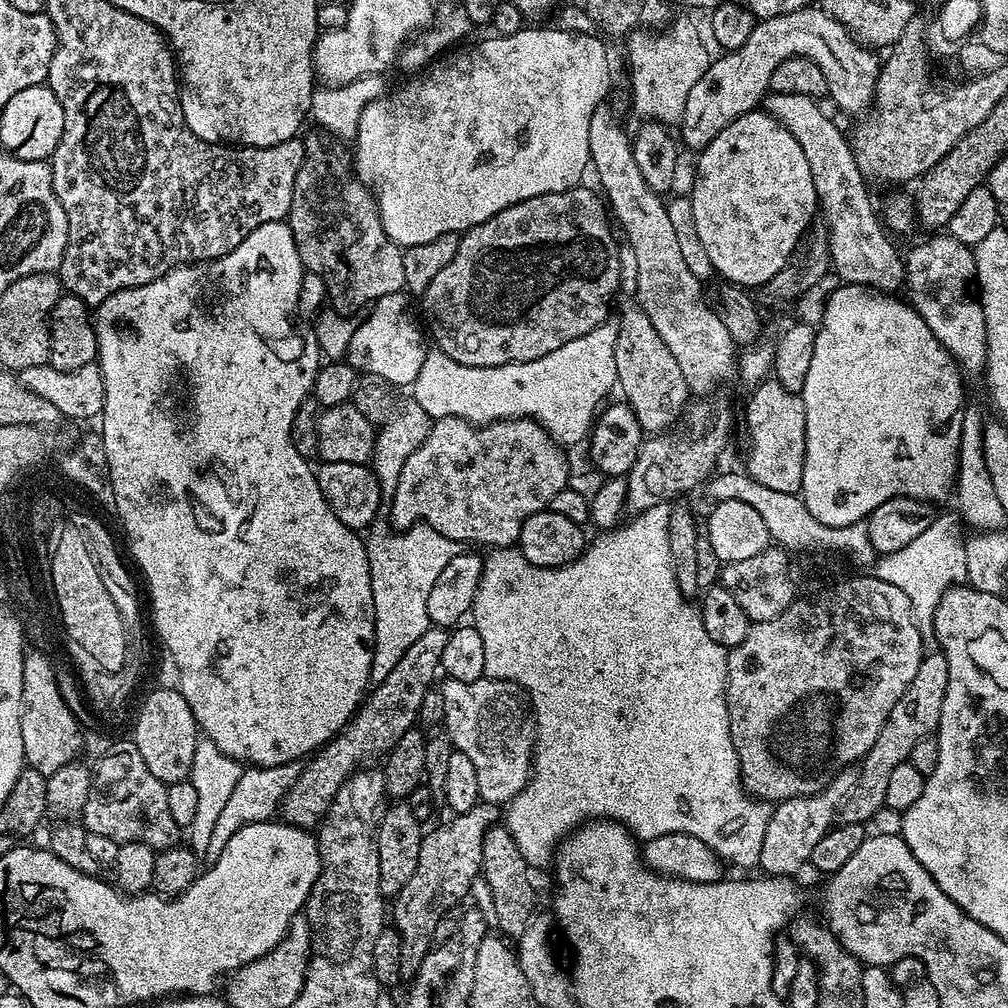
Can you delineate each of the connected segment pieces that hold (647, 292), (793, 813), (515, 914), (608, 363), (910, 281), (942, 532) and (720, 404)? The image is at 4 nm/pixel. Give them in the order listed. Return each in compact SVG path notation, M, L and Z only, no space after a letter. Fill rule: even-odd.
M608 106L594 110L590 118L590 164L600 175L603 195L615 223L624 227L628 235L626 244L634 248L635 260L638 261L635 301L646 312L670 353L674 354L686 378L689 393L696 395L697 392L698 397L704 398L715 393L715 388L723 380L737 375L738 346L730 338L730 330L726 330L722 318L718 318L709 297L708 300L704 297L705 285L690 274L678 247L667 203L661 193L646 186L638 162L634 162L632 142L633 137L624 133L619 118Z
M855 767L843 768L821 792L781 800L772 808L772 817L766 826L766 838L762 838L758 861L759 867L767 875L792 878L803 864L807 865L811 861L814 846L818 846L818 841L837 823L838 809L848 791L855 786L857 775Z
M506 826L489 828L484 837L484 866L482 880L488 883L488 896L492 899L492 912L496 915L496 924L501 933L508 938L518 938L526 934L532 917L537 915L536 888L532 885L533 873L518 851L510 830Z
M605 322L590 330L590 334L582 334L582 338L574 338L574 342L558 346L558 350L550 350L550 354L542 354L542 358L534 358L521 364L509 362L489 368L462 366L462 362L454 362L454 358L450 358L444 352L429 350L422 362L422 370L418 370L418 378L410 386L410 392L416 395L414 403L422 406L422 410L433 421L453 416L483 426L495 424L498 420L531 418L544 425L551 432L552 439L561 446L580 444L583 440L585 443L598 415L598 409L609 399L608 391L617 387L614 362L617 342L618 323Z
M932 234L904 261L907 299L916 313L930 326L930 332L969 377L985 371L988 363L988 339L984 307L974 295L976 263L969 245L947 234Z
M937 515L930 526L926 526L926 531L918 534L918 538L913 538L907 546L902 546L902 550L894 550L894 554L880 556L875 561L874 575L882 578L882 582L890 582L890 586L898 586L898 590L910 598L914 622L920 631L920 642L925 646L936 639L932 619L942 594L966 577L965 543L965 525L959 519L951 520L948 516Z
M712 396L700 404L691 405L687 411L688 426L702 430L702 438L688 439L673 434L656 434L647 437L640 445L638 458L627 474L627 502L625 507L634 514L652 509L677 499L696 486L700 487L711 479L715 466L725 450L732 432L732 408L728 401Z

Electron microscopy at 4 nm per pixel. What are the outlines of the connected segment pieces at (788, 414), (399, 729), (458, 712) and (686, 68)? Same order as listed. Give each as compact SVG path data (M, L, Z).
M768 378L755 386L748 400L744 418L748 422L748 436L752 445L748 448L748 475L762 482L764 489L782 490L782 494L797 494L802 486L802 466L806 462L806 406L799 392L786 390L775 378Z
M435 626L423 629L418 641L401 651L396 659L394 669L390 670L390 674L369 691L369 694L364 698L355 715L349 721L348 726L334 739L328 741L305 763L299 774L298 781L287 792L280 804L282 816L284 812L283 819L287 823L297 828L311 829L317 827L323 821L324 816L327 815L328 808L337 796L338 790L341 789L349 777L364 765L371 763L372 758L387 755L387 752L397 744L398 739L402 738L403 734L406 734L409 729L415 727L415 724L419 721L422 700L430 691L431 684L429 683L435 678L436 672L438 676L441 669L440 662L443 649L446 647L448 633L447 629Z
M487 678L483 680L475 680L472 684L470 682L458 682L457 680L445 679L443 681L444 685L439 685L438 691L442 694L442 702L444 703L444 723L443 727L446 729L446 733L449 739L452 740L452 745L455 751L466 754L466 758L470 758L470 762L474 762L474 770L478 770L478 794L480 795L481 801L485 804L495 804L497 806L507 805L509 800L513 800L514 797L522 791L525 786L527 786L528 781L532 779L532 753L536 750L536 721L532 715L532 709L530 707L529 701L526 699L522 689L516 684L511 684L509 680L489 680Z
M680 18L676 22L671 21L663 30L657 32L651 32L645 29L637 29L635 32L629 33L627 37L628 40L628 64L630 66L630 84L632 86L632 104L634 106L635 112L644 117L650 122L662 123L666 126L672 126L672 123L679 123L683 117L686 108L686 101L690 96L690 91L694 87L695 83L698 82L699 78L702 78L703 74L709 68L712 61L712 54L709 54L697 26L690 20L686 18Z

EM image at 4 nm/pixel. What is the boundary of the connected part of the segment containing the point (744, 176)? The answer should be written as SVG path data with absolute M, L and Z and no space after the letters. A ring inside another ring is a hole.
M763 110L747 112L734 122L730 122L730 126L726 126L726 130L722 130L722 134L718 134L704 148L699 149L697 156L700 157L696 160L696 181L693 182L692 189L690 189L694 206L694 226L698 226L698 239L702 242L702 246L710 258L712 271L717 277L721 276L719 278L721 281L738 284L741 288L749 290L759 289L790 264L793 259L791 256L795 254L800 239L802 239L802 244L813 223L812 215L817 215L818 201L814 190L814 178L810 178L810 162L806 162L806 154L802 154L802 146L798 142L798 138L794 138L794 134L790 134L790 130L786 130L786 126L782 126L770 113Z

